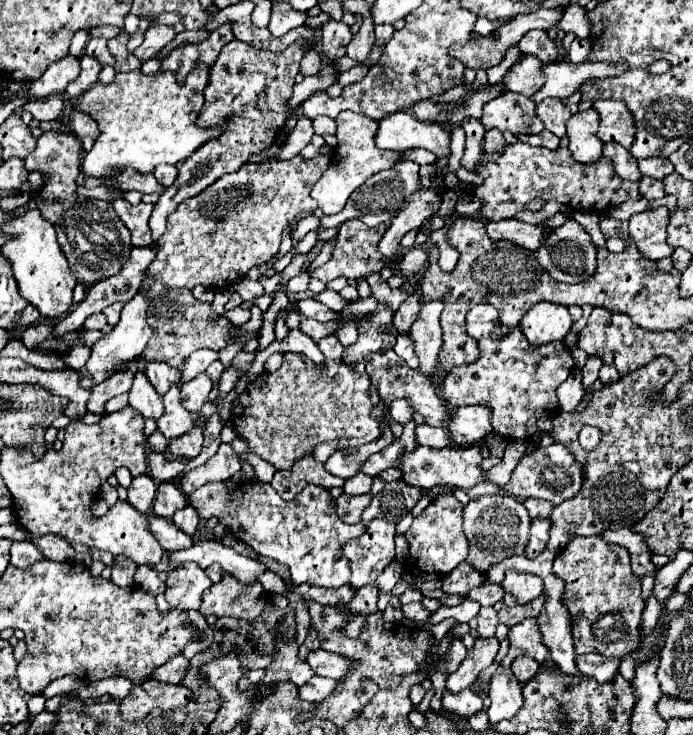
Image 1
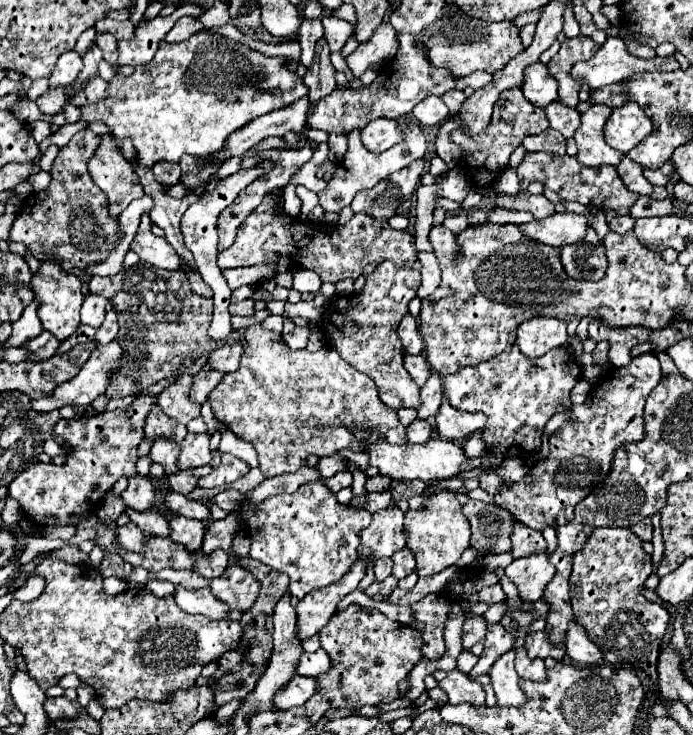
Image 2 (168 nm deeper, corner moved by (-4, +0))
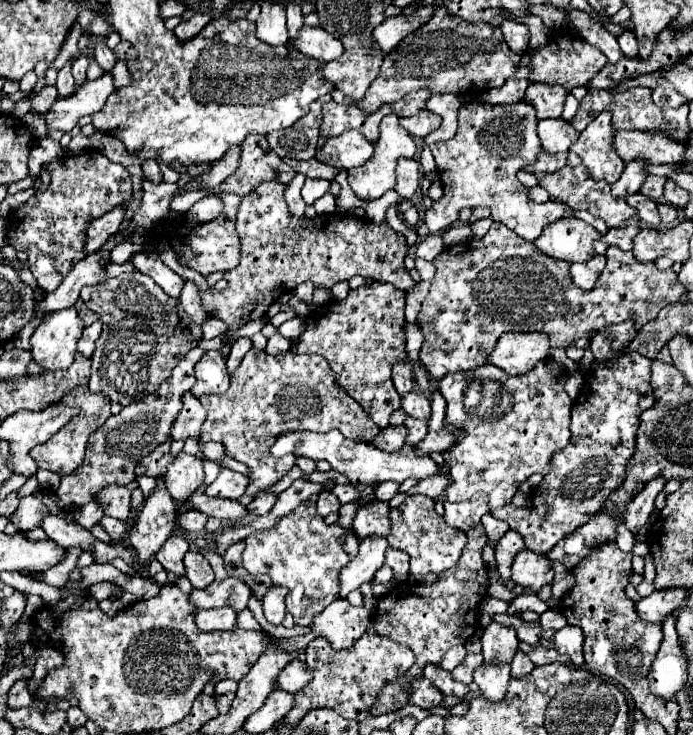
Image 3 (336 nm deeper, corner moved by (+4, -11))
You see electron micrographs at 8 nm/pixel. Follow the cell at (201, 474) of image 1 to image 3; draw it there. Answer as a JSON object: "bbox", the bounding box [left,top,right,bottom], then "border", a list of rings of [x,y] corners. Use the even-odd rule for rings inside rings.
{"bbox":[206,469,248,499],"border":[[[222,469],[212,485],[206,487],[206,495],[210,497],[222,497],[222,499],[240,499],[246,493],[248,477],[234,473],[230,469]]]}

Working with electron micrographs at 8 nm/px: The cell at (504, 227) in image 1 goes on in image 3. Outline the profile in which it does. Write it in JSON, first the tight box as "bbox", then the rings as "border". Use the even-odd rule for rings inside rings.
{"bbox":[534,217,602,263],"border":[[[570,217],[546,227],[546,231],[534,241],[534,245],[554,259],[568,263],[586,263],[596,255],[594,241],[600,237],[602,235],[594,227],[576,217]]]}

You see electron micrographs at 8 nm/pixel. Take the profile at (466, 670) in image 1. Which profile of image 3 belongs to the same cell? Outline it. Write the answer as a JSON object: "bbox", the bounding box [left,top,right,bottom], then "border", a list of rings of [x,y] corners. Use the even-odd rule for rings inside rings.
{"bbox":[482,621,518,663],"border":[[[492,621],[482,635],[482,653],[484,659],[496,659],[502,663],[510,663],[510,659],[516,655],[518,651],[518,637],[514,627],[506,627],[500,625],[496,621]]]}

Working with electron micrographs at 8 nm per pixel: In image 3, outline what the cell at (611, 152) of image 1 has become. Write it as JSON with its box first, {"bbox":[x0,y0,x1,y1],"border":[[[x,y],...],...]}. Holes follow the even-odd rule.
{"bbox":[626,193,660,229],"border":[[[636,193],[636,195],[628,195],[626,201],[638,211],[638,217],[652,229],[660,227],[660,215],[658,215],[658,203]]]}

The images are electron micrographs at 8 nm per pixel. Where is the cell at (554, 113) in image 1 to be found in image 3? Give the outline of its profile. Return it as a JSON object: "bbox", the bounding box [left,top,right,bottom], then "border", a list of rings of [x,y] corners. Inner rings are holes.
{"bbox":[538,119,578,153],"border":[[[544,119],[538,123],[538,139],[546,153],[560,153],[576,143],[578,131],[564,119]]]}

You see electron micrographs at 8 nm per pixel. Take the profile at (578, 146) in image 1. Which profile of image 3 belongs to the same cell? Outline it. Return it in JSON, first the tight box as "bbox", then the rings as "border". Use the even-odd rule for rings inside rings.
{"bbox":[570,111,624,183],"border":[[[604,111],[580,133],[578,141],[570,147],[570,151],[582,159],[596,181],[604,179],[606,183],[614,183],[624,171],[624,161],[612,147],[614,131],[616,129],[610,123],[610,113]]]}

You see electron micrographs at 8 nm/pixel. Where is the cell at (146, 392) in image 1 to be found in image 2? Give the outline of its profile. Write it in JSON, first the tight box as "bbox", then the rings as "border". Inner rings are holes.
{"bbox":[146,404,188,440],"border":[[[156,404],[152,406],[152,412],[146,418],[146,438],[148,440],[154,440],[160,434],[170,436],[172,440],[182,440],[186,436],[186,432],[188,432],[186,426],[182,426],[180,422],[168,418]]]}

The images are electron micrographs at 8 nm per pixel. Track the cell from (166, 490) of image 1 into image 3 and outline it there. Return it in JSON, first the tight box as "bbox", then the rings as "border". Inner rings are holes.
{"bbox":[178,509,208,533],"border":[[[188,509],[184,513],[178,515],[178,525],[190,533],[198,533],[204,529],[208,517],[202,513],[202,511],[196,511],[196,509]]]}

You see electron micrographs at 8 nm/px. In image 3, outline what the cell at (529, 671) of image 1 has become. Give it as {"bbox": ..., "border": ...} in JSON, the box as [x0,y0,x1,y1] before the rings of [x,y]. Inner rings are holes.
{"bbox":[510,651,534,677],"border":[[[518,651],[516,657],[512,659],[510,667],[512,667],[512,677],[526,677],[534,669],[534,663],[528,659],[528,655],[524,655],[522,651]]]}

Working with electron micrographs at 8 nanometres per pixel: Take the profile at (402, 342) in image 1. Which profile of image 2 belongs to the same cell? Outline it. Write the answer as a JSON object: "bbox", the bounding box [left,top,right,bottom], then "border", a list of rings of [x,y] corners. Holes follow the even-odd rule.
{"bbox":[404,354,430,386],"border":[[[424,354],[406,356],[406,358],[404,358],[404,366],[406,366],[406,370],[412,374],[414,382],[418,382],[420,386],[426,382],[426,378],[428,378],[428,374],[430,374],[430,366],[428,366]]]}

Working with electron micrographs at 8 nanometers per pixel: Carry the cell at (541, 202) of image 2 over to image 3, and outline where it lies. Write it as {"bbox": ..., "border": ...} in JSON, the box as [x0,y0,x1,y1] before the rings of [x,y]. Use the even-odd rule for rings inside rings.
{"bbox":[424,101,574,241],"border":[[[470,101],[460,107],[456,135],[450,141],[430,145],[444,183],[444,197],[424,213],[424,223],[430,233],[440,233],[454,225],[464,207],[490,207],[494,221],[504,223],[526,241],[536,241],[546,225],[574,217],[574,211],[562,201],[550,199],[542,205],[534,203],[528,197],[528,189],[516,179],[516,173],[534,163],[542,151],[536,125],[536,109],[526,101],[508,105],[478,105]]]}

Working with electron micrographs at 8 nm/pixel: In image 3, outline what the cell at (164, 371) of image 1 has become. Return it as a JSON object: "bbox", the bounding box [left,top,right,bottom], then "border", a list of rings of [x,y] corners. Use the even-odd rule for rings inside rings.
{"bbox":[172,393,206,439],"border":[[[186,393],[184,395],[184,409],[172,427],[172,439],[198,437],[204,421],[206,421],[206,409],[192,393]]]}

